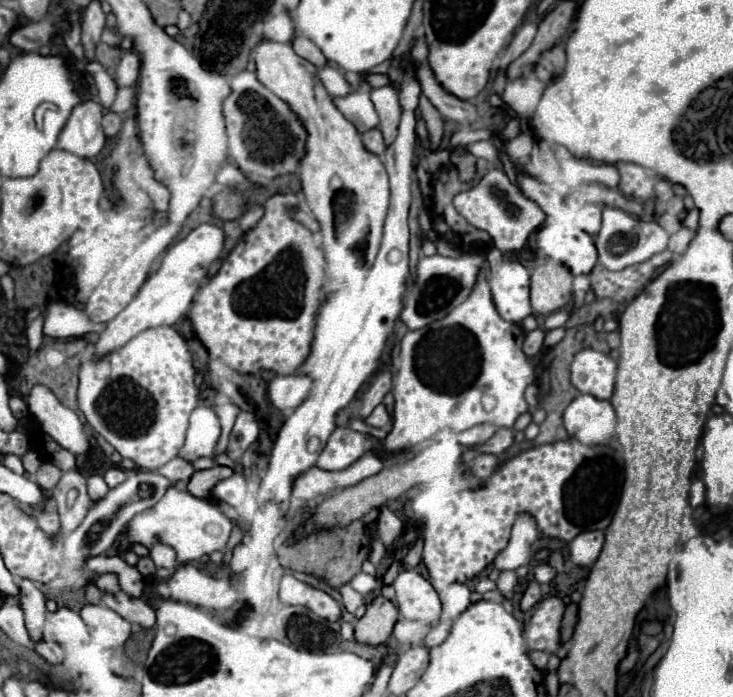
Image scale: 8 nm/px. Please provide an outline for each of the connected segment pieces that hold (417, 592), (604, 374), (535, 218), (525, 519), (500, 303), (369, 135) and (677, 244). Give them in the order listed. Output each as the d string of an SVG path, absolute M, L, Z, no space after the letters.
M415 570L401 572L393 584L397 592L397 608L401 616L409 620L419 620L427 626L437 626L441 622L441 600L435 588Z
M581 350L571 364L571 382L581 394L609 400L615 390L617 360L597 350Z
M495 168L489 170L483 176L483 180L479 184L475 184L471 190L457 194L453 204L455 204L457 212L463 214L471 226L489 232L495 248L499 248L501 252L521 250L527 242L527 236L531 232L535 232L545 220L543 210L535 202L527 200L519 192L517 184L511 182L503 170L495 170Z
M527 514L519 516L517 522L513 524L511 540L507 548L495 558L495 568L497 570L515 570L521 566L531 564L531 546L537 540L537 528L535 520Z
M491 250L487 254L487 262L489 262L489 270L491 270L491 274L489 274L491 296L493 296L493 304L495 304L497 312L501 314L503 320L521 324L523 318L533 314L531 304L529 304L529 272L527 272L527 268L521 266L519 262L505 260L499 250Z
M369 130L369 132L365 132L365 134L363 134L363 146L365 146L369 152L377 154L379 158L385 154L383 136L381 136L379 130Z
M681 228L677 234L673 234L671 236L671 240L669 240L669 250L675 254L675 256L681 256L685 250L687 250L687 246L689 246L689 242L695 238L695 230L691 230L691 228Z

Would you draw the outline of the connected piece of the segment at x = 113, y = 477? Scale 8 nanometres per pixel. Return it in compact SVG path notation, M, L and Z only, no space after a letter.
M109 468L109 470L103 474L103 478L105 478L105 482L107 482L109 488L115 488L115 486L119 486L119 484L127 478L127 474L125 474L125 470L121 470L121 468Z

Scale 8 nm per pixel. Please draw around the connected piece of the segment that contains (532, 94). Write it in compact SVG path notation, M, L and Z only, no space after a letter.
M529 74L527 78L519 78L519 80L507 82L505 92L503 92L501 98L519 116L533 118L543 90L545 90L545 84L535 74Z

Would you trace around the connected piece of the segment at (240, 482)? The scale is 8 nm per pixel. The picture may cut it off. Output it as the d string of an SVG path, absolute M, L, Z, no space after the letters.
M235 474L235 476L227 478L227 480L221 480L221 482L213 488L211 494L213 494L217 500L227 502L229 506L237 508L237 506L243 502L245 494L247 494L247 482L245 482L245 478L243 478L241 474Z

